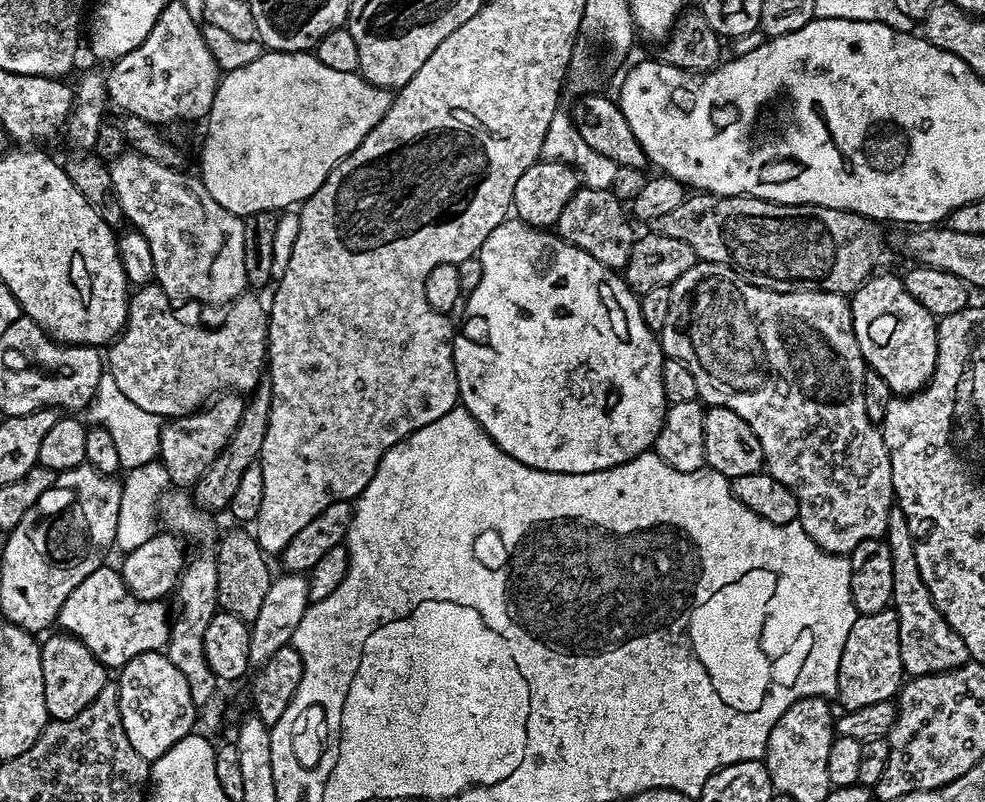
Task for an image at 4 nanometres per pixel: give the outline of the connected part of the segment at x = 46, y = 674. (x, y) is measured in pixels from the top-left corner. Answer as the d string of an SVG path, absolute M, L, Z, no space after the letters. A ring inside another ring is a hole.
M49 635L40 645L42 658L42 682L46 686L46 710L54 720L69 720L98 698L104 684L109 683L110 672L90 654L88 647L75 636Z

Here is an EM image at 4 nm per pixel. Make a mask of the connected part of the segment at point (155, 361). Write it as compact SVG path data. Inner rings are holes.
M153 282L137 287L135 291L131 293L128 301L128 323L124 325L123 332L112 341L110 347L106 352L106 371L114 376L118 387L122 390L122 393L126 394L130 401L139 406L143 410L148 410L150 413L159 416L161 418L171 418L173 416L185 416L191 412L195 412L207 405L213 398L227 392L234 392L237 394L250 394L258 385L262 382L262 377L266 372L266 357L268 355L268 313L269 309L259 300L259 295L245 294L243 296L237 296L231 304L227 305L226 311L228 312L224 316L224 324L220 324L217 328L195 328L192 324L183 324L178 317L172 313L174 308L173 301L168 299L168 296L160 289L159 284Z

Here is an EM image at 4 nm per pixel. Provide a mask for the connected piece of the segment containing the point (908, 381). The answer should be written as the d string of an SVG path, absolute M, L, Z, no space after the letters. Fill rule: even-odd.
M883 272L869 276L868 281L858 291L851 293L852 329L858 338L858 346L864 355L865 365L880 374L886 380L889 390L897 397L911 396L913 392L927 388L928 379L932 377L936 369L938 320L922 306L918 306L914 298L910 298L903 279L899 275L891 276L890 273Z

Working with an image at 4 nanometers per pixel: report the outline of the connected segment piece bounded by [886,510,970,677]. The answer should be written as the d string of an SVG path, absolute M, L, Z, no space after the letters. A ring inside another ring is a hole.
M893 510L888 519L886 539L894 558L894 594L891 607L898 618L898 638L902 650L902 666L909 677L929 676L946 670L954 670L969 663L966 642L942 618L926 582L922 582L922 570L918 570L918 558L914 554L916 541L910 534L910 526L899 510Z

